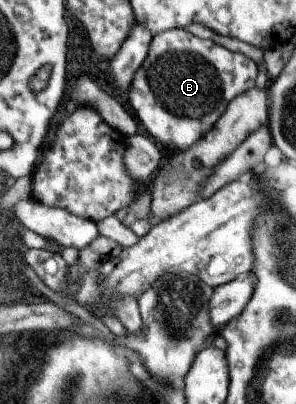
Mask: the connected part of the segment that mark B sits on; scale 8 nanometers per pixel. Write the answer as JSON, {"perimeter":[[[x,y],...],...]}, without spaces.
{"perimeter":[[[170,29],[153,37],[148,58],[138,71],[130,93],[125,97],[126,105],[132,106],[136,119],[142,122],[155,140],[167,147],[176,145],[179,151],[184,151],[208,129],[213,129],[214,121],[221,118],[232,99],[254,86],[257,73],[257,65],[242,53],[232,53],[213,41],[196,38],[184,29]]]}

